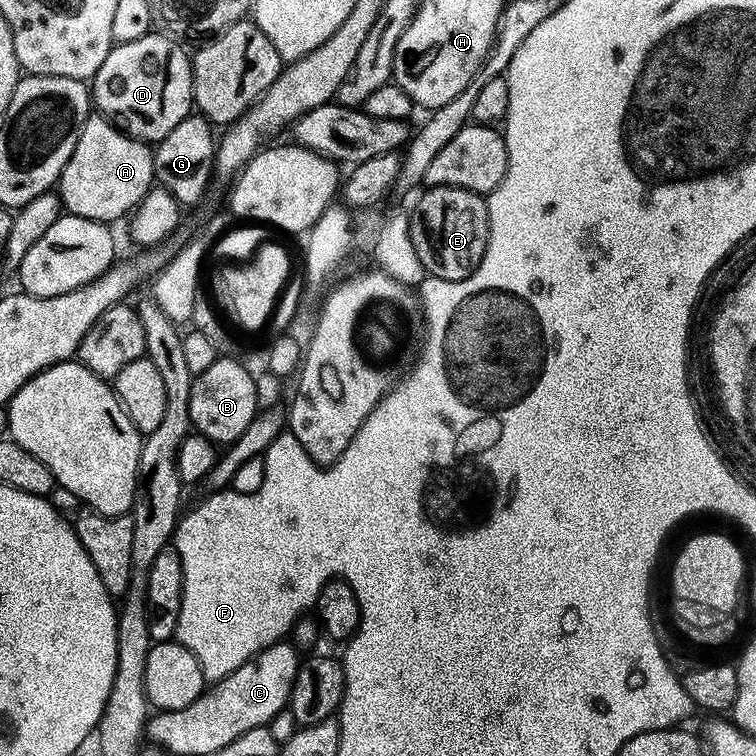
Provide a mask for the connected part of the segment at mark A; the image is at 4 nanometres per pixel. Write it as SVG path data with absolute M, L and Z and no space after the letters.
M99 114L89 115L78 134L74 154L70 154L58 181L63 211L69 216L101 222L127 217L153 187L153 155L153 149L145 141L126 135Z

